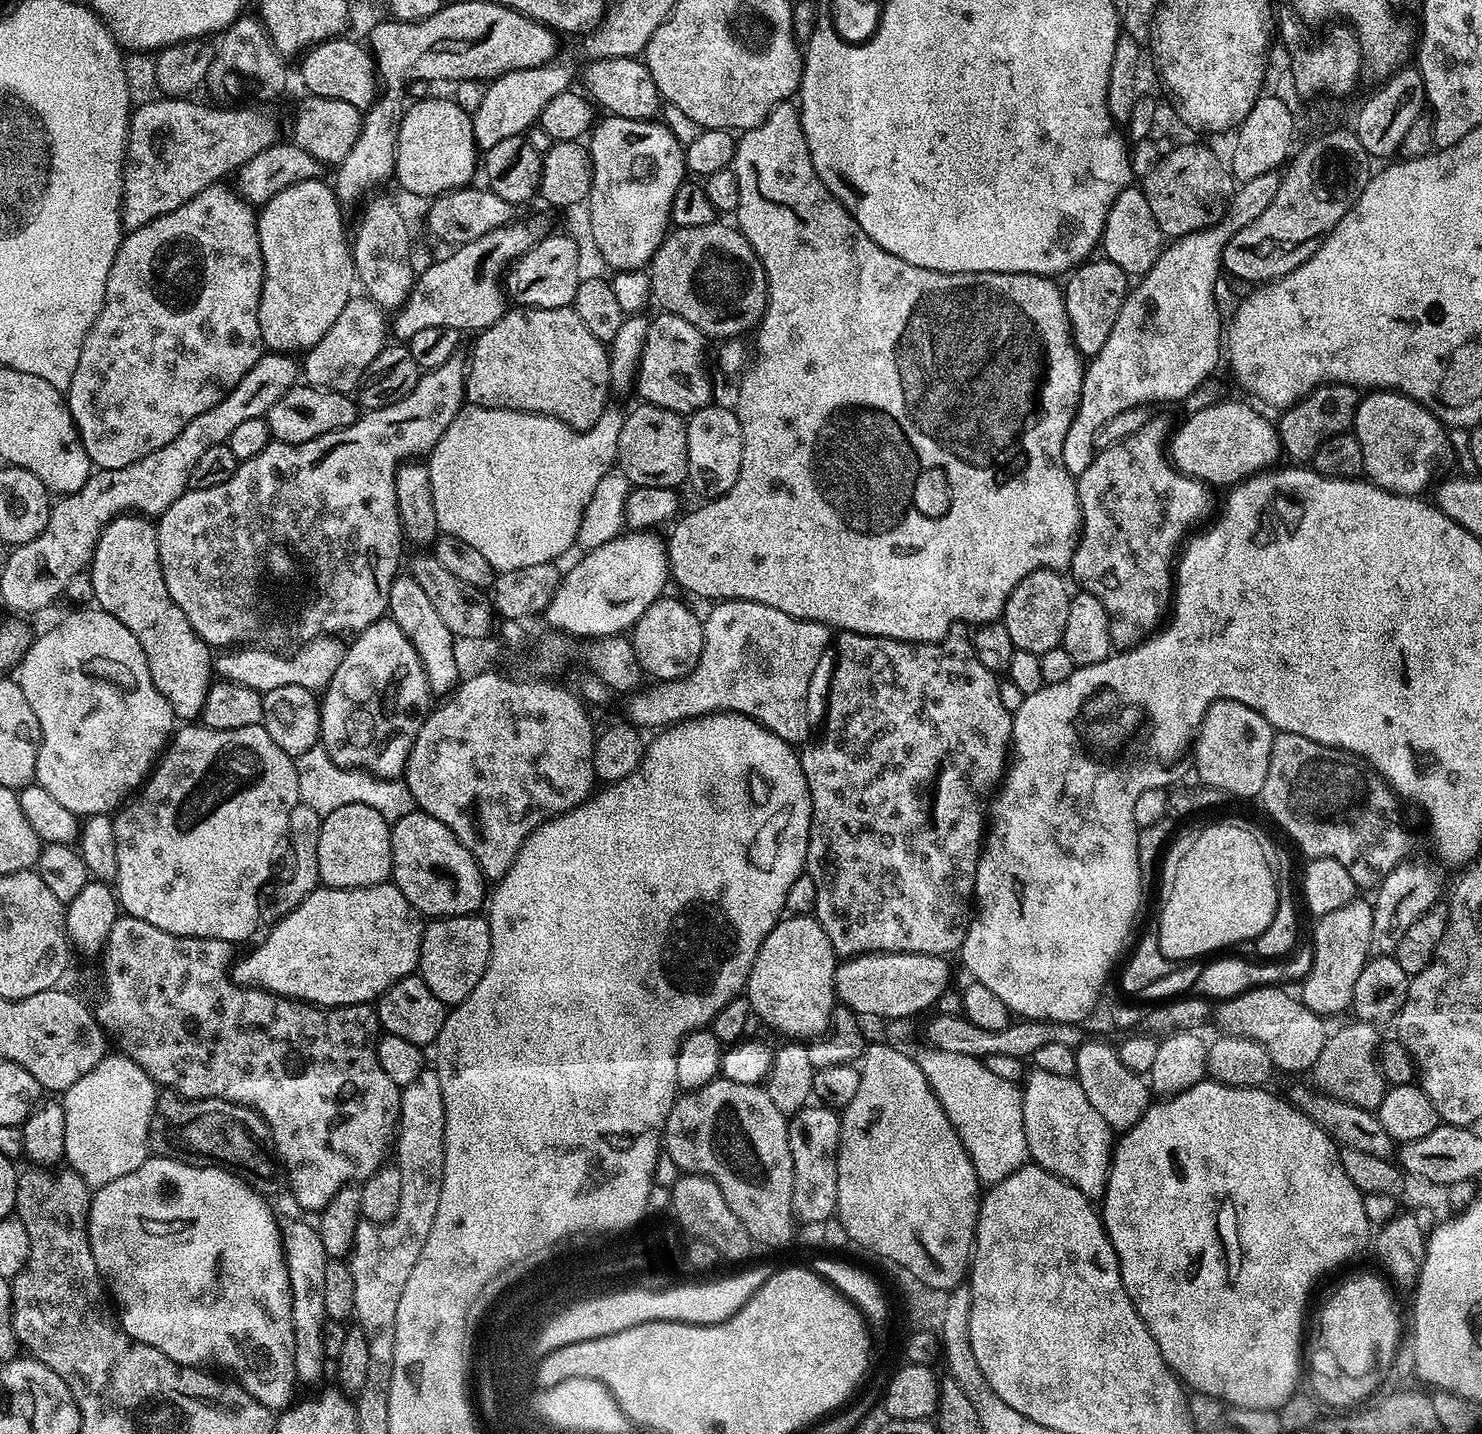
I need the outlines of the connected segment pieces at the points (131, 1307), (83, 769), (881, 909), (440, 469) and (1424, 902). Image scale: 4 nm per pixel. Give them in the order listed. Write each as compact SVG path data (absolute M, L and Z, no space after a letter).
M152 1154L142 1162L142 1166L138 1166L138 1170L130 1170L130 1174L114 1178L114 1182L92 1192L92 1205L88 1211L88 1237L96 1268L118 1309L119 1327L123 1328L126 1334L130 1334L130 1338L146 1346L154 1346L154 1350L162 1350L166 1358L184 1368L219 1370L231 1377L241 1388L246 1389L251 1396L258 1398L262 1406L283 1410L293 1403L297 1395L296 1388L298 1389L298 1377L294 1366L292 1295L288 1267L284 1261L284 1243L280 1240L280 1224L272 1213L271 1206L264 1200L267 1199L234 1172L227 1172L224 1168L201 1168L181 1160L171 1160L165 1156Z
M84 606L81 612L72 612L65 620L60 620L49 632L44 632L35 637L25 654L18 663L18 683L22 694L26 694L26 702L34 710L34 714L40 723L40 753L36 763L35 783L41 784L50 795L57 800L66 810L70 810L75 816L87 818L89 816L102 816L112 814L117 811L143 785L150 773L155 769L170 737L173 735L174 717L170 710L170 702L158 694L154 686L154 678L150 678L150 666L146 666L146 654L142 654L142 646L118 618L114 618L110 613L103 612L99 606Z
M953 630L953 631L951 631L951 632L949 632L949 633L948 633L948 635L947 635L947 636L945 636L945 637L944 637L944 639L943 639L943 640L941 640L941 641L939 641L939 642L937 642L937 643L935 643L935 644L911 644L911 643L910 643L910 641L909 641L909 640L888 640L888 639L886 639L886 637L885 637L885 636L863 636L863 634L862 634L862 633L860 633L860 632L840 632L840 633L839 633L839 635L837 635L837 637L838 637L838 638L837 638L837 640L836 640L836 637L835 637L835 640L834 640L834 648L835 648L835 644L836 644L836 665L834 665L834 666L833 666L833 668L832 668L832 681L830 681L830 682L829 682L829 684L828 684L828 713L826 713L826 714L825 714L825 716L824 716L824 729L822 729L822 730L821 730L821 732L820 732L820 741L818 741L818 742L817 742L817 744L812 744L812 743L813 743L813 742L808 742L808 743L805 743L805 744L804 744L804 745L803 745L803 747L801 747L801 748L800 748L800 749L799 749L799 752L798 752L798 755L799 755L799 757L800 757L800 765L801 765L801 766L802 766L802 774L806 774L806 782L807 782L807 783L808 783L808 789L809 789L809 790L810 790L810 798L811 798L811 799L812 799L812 821L811 821L811 822L810 822L810 830L809 830L809 831L808 831L808 849L807 849L807 850L806 850L806 874L807 874L807 875L808 875L808 876L809 876L809 877L810 877L810 878L814 878L814 890L815 890L815 891L816 891L816 910L815 910L815 913L814 913L814 915L815 915L815 917L816 917L816 921L818 921L818 923L820 923L820 925L821 925L821 926L822 926L822 930L826 930L826 938L830 938L830 946L831 946L831 947L832 947L832 948L833 948L833 949L834 949L834 950L835 950L835 952L836 952L836 955L837 955L837 957L840 957L840 958L847 958L847 957L850 957L850 956L860 956L860 955L862 955L862 954L863 954L863 952L921 952L921 953L922 953L922 954L926 954L926 955L927 955L927 956L944 956L944 955L945 955L945 954L949 954L949 953L948 953L948 952L952 952L952 954L956 954L956 953L959 953L959 951L960 951L960 947L961 947L961 946L962 946L962 942L963 942L963 941L964 941L964 935L965 935L965 934L966 934L966 933L968 933L968 922L969 922L969 919L970 919L970 909L971 909L971 908L972 908L972 907L973 907L973 904L974 904L974 893L975 893L975 890L976 890L976 871L977 871L977 870L978 870L978 862L979 862L979 861L980 861L980 853L981 853L981 851L982 851L982 845L983 845L983 843L984 843L984 841L985 841L985 839L986 839L986 813L987 813L987 812L988 812L988 811L989 811L989 808L990 808L990 801L991 801L991 800L992 800L992 799L993 799L993 796L994 796L994 793L995 793L995 792L996 792L996 791L997 791L997 788L998 788L998 785L999 785L999 784L1000 784L1000 783L1001 783L1001 780L1002 780L1002 777L1003 777L1003 776L1004 776L1004 775L1005 775L1005 772L1006 772L1006 765L1007 765L1007 764L1008 764L1008 763L1009 763L1009 760L1010 760L1010 745L1011 745L1011 743L1012 743L1012 718L1013 718L1013 713L1011 713L1011 712L1008 712L1008 711L1007 711L1007 710L1006 710L1006 706L1002 706L1002 694L1001 694L1001 693L1000 693L1000 680L999 680L999 679L998 679L998 676L997 676L997 673L994 673L994 672L991 672L991 670L990 670L990 669L988 669L988 668L987 668L987 667L986 667L986 666L982 666L982 662L978 662L978 658L977 658L977 657L976 657L976 655L975 655L975 654L974 654L974 650L973 650L973 649L972 649L972 642L971 642L971 639L970 639L970 636L969 636L969 633L968 633L968 632L967 632L967 631L966 631L966 632L965 632L965 633L964 633L964 632L959 632L959 631L960 631L960 630Z
M612 406L601 414L593 428L577 430L568 424L563 424L560 420L555 420L553 416L540 416L536 412L515 412L505 408L461 407L453 421L446 426L446 432L442 434L442 438L438 438L438 442L432 447L426 460L430 470L430 490L434 490L434 514L438 514L440 532L446 536L462 538L462 542L474 546L474 550L479 550L486 557L486 562L490 562L490 566L495 568L497 573L522 570L522 566L538 566L559 561L559 556L576 543L583 511L590 502L591 494L597 489L598 482L617 463L616 447L618 434L624 425L624 417L623 411L619 412L615 406Z
M1405 862L1390 870L1390 874L1386 874L1384 881L1375 889L1374 895L1376 900L1374 899L1372 909L1372 950L1376 954L1392 954L1395 953L1398 942L1402 942L1402 934L1406 934L1406 929L1413 922L1418 922L1418 918L1426 914L1426 910L1430 910L1430 906L1434 906L1441 899L1440 872L1428 864Z

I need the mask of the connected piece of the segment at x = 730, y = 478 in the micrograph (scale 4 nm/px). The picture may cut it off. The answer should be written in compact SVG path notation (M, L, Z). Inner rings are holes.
M713 402L687 417L688 425L688 480L704 498L726 495L740 477L742 462L742 430L731 407L719 408Z

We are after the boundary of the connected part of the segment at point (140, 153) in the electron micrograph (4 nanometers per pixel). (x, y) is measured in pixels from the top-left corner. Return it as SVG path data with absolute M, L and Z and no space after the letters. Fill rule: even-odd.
M192 98L159 99L152 100L149 104L142 105L141 108L133 107L128 117L128 150L124 165L124 197L122 198L122 206L120 207L121 225L128 230L141 228L149 224L151 220L157 220L174 210L178 210L178 206L190 202L190 198L194 198L202 190L210 187L211 184L223 181L225 179L224 175L227 172L228 175L235 173L236 169L242 167L250 158L254 158L254 154L262 154L262 150L266 150L270 145L277 143L278 140L275 126L267 124L258 113L251 112L248 108L211 108L208 104L195 104L195 99Z

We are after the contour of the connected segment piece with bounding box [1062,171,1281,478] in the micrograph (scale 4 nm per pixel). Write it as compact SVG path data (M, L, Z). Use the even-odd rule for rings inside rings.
M1275 171L1258 174L1258 178L1243 181L1233 191L1228 208L1219 222L1200 232L1175 237L1161 251L1148 273L1131 285L1128 297L1118 310L1114 330L1110 330L1110 338L1106 338L1106 346L1102 346L1102 350L1098 350L1098 354L1087 361L1080 401L1070 428L1062 438L1062 462L1073 478L1079 478L1086 466L1090 466L1092 457L1098 451L1096 435L1115 416L1120 416L1139 404L1168 404L1171 400L1184 400L1215 370L1219 360L1221 363L1222 320L1220 324L1220 316L1216 310L1216 279L1222 276L1224 247L1226 242L1230 242L1230 238L1234 238L1234 234L1238 234L1238 230L1250 226L1250 222L1254 222L1254 218L1258 218L1262 210L1270 206L1274 194L1278 192L1280 177L1281 173Z

